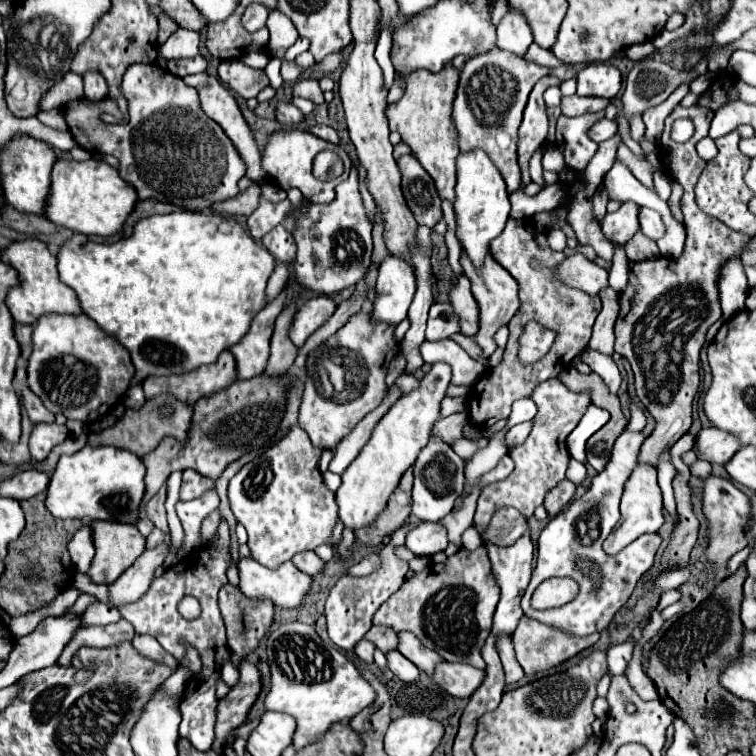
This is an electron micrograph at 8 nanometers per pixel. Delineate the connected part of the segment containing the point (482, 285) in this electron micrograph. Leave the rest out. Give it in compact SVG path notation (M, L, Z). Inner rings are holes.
M461 255L461 265L465 275L471 281L471 290L477 305L479 305L479 331L475 333L475 343L483 349L483 357L489 359L493 355L493 351L497 349L497 343L493 339L493 335L511 321L511 317L517 313L521 301L519 301L519 283L497 263L493 261L491 255L487 255L483 269L475 269L471 265L471 261L467 261L467 255Z

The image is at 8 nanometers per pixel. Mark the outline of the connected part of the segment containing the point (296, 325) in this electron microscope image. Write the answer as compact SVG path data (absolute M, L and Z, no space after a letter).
M329 297L309 299L293 317L293 323L291 323L291 329L289 329L291 341L297 347L301 347L307 341L307 337L335 313L335 307L337 305Z

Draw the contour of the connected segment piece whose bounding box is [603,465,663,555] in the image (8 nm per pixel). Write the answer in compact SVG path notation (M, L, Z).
M637 465L637 469L631 473L629 481L625 483L623 497L621 497L621 521L611 531L611 535L605 539L603 549L609 555L619 553L629 543L633 543L643 533L655 533L663 525L663 503L661 503L661 491L657 485L657 471L649 465Z

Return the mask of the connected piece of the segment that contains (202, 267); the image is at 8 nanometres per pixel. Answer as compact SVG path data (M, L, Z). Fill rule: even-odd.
M175 211L169 215L151 215L135 223L131 237L119 239L115 243L93 243L87 239L87 235L73 233L63 247L57 253L57 269L59 277L65 285L69 285L79 299L79 305L85 315L89 315L107 335L111 335L117 343L121 343L133 359L133 365L137 369L137 379L145 379L149 375L179 375L189 373L201 365L209 365L217 361L217 355L225 351L227 347L235 345L249 329L251 319L263 309L265 305L265 285L269 275L275 269L275 259L267 249L263 249L257 241L251 239L251 235L231 217L223 215L207 215L207 213L195 213L195 211Z

